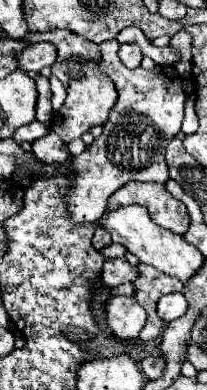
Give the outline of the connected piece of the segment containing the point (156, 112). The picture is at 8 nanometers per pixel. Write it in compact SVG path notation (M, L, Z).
M114 39L100 43L100 53L100 69L114 81L118 101L110 111L102 135L82 155L72 159L74 187L68 195L68 211L76 223L96 223L106 209L108 197L128 181L166 183L168 177L162 177L164 149L180 133L184 119L186 91L176 67L156 65L152 71L142 67L128 69L118 59L118 43Z

